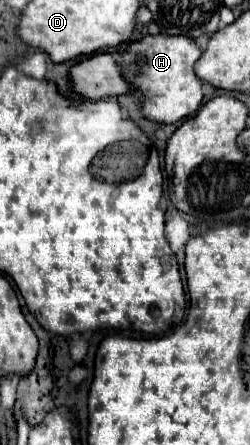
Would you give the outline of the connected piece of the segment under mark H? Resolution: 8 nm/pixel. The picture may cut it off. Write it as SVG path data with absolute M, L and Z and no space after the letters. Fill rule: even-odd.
M143 36L139 42L127 46L121 54L123 76L143 92L143 116L153 122L173 124L193 116L203 104L205 82L195 74L193 64L201 58L199 44L189 36Z

